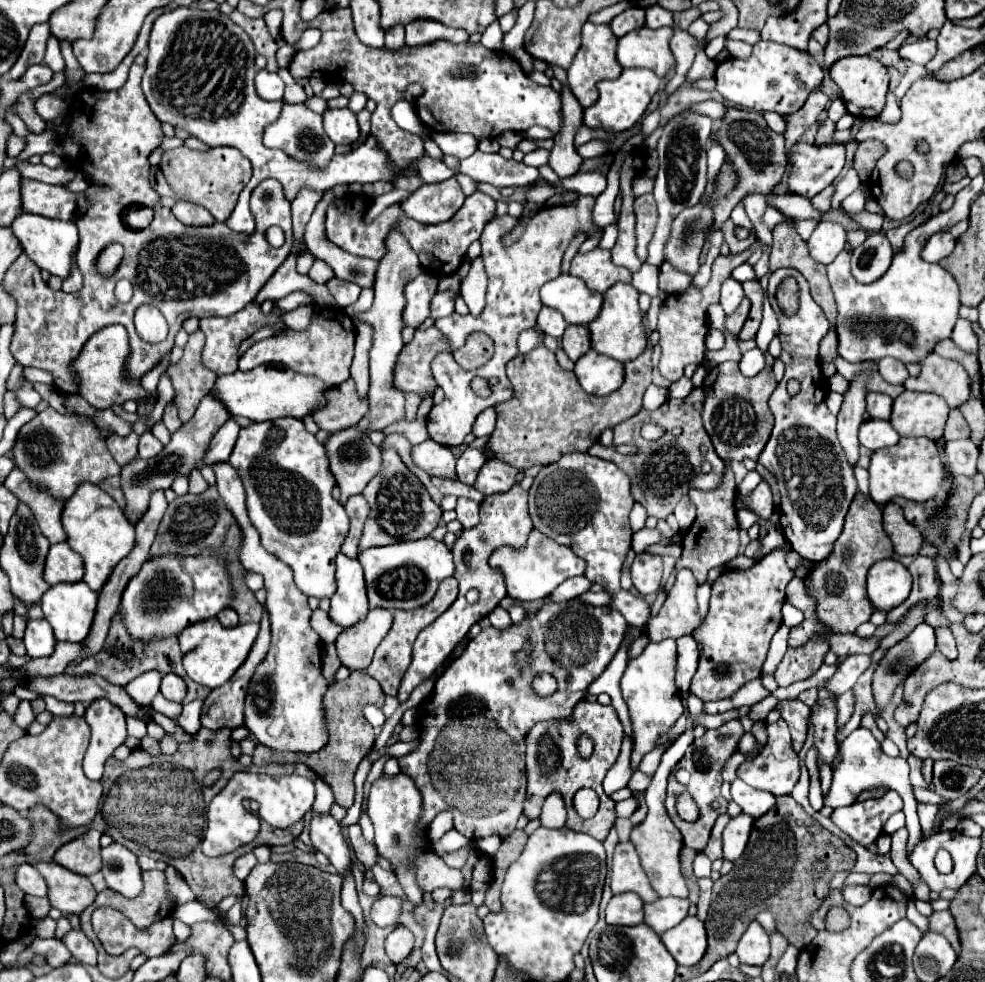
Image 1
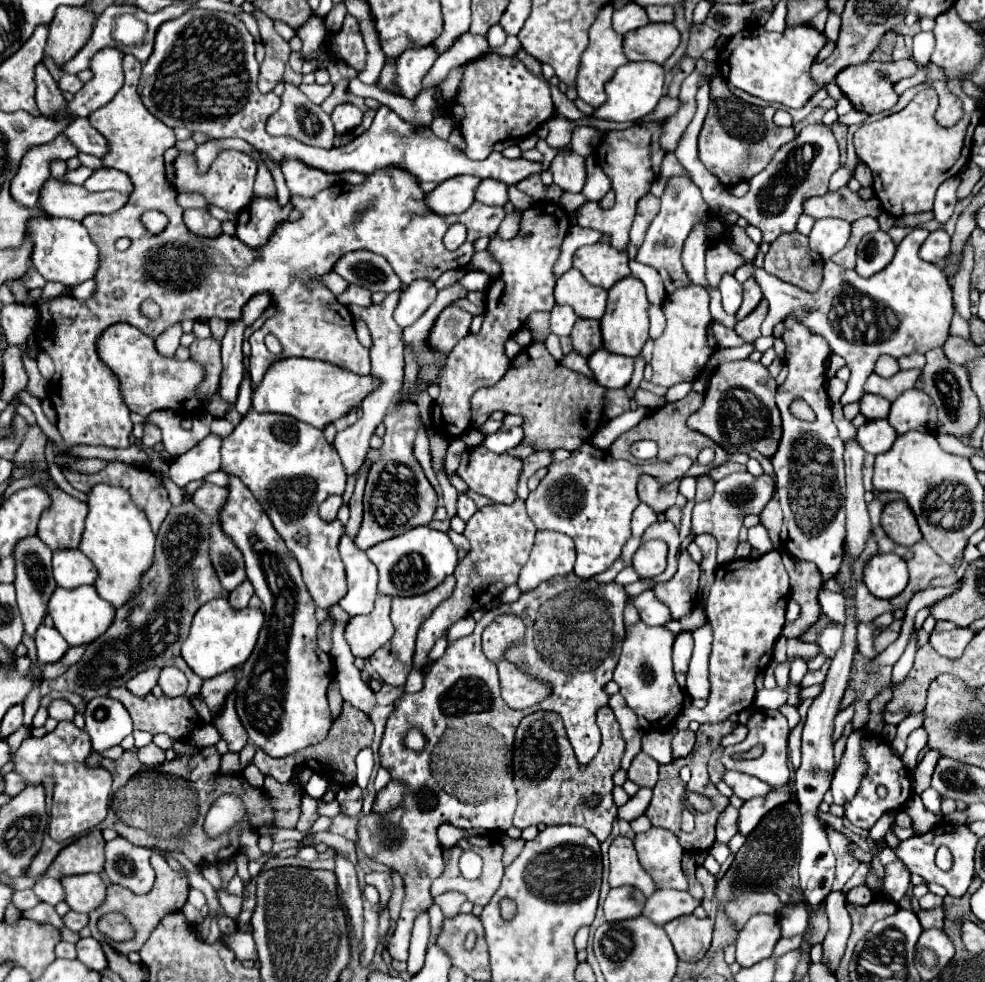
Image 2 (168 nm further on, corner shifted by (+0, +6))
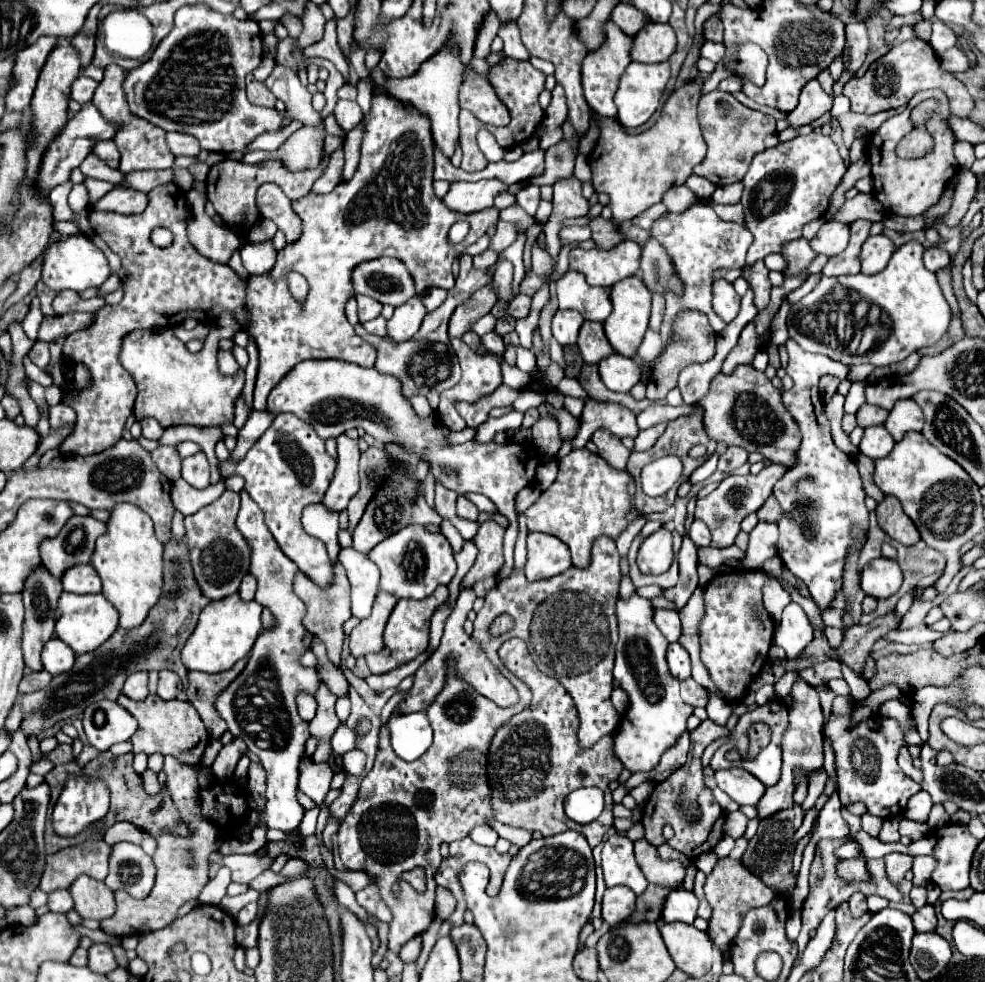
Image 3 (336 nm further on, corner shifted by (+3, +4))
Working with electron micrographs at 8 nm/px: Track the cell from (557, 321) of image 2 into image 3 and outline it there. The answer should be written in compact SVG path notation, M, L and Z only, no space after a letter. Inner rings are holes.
M557 311L553 315L553 337L559 341L559 345L573 345L577 341L579 327L583 323L581 313L577 311Z

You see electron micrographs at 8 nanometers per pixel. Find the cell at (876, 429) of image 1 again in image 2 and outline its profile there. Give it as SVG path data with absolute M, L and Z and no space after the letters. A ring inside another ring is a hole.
M884 419L884 421L866 421L858 429L858 443L866 453L880 455L890 451L890 445L896 441L896 431L894 427Z

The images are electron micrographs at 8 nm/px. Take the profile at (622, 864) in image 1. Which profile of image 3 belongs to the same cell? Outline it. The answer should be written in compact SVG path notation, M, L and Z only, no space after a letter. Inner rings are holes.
M611 835L603 845L603 875L607 887L625 885L631 887L635 895L645 893L649 885L635 863L633 843L621 835Z

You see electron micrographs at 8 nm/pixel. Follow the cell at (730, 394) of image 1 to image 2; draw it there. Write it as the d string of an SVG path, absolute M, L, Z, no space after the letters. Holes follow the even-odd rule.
M750 359L722 363L710 379L704 405L690 415L688 427L716 441L726 453L750 453L756 449L770 459L776 453L782 431L780 411L774 403L776 389L776 379L760 363Z

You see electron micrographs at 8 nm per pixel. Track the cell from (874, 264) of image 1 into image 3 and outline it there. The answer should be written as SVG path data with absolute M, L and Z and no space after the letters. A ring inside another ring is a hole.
M871 235L861 247L861 273L875 275L879 273L891 259L895 245L885 235Z

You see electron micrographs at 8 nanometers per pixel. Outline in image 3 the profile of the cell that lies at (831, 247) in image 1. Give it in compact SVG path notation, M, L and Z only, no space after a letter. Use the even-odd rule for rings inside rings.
M825 221L817 235L809 241L811 249L819 255L839 255L849 243L849 225L839 221Z

